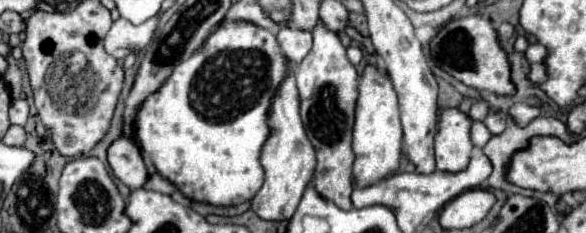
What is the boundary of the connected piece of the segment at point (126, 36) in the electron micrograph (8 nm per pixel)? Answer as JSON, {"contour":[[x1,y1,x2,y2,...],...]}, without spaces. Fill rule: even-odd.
{"contour":[[118,18,104,38,106,52,116,60,122,60,130,52,134,54,140,52,152,40,156,26,158,26,158,18,150,18,140,26,134,26,128,20]]}

